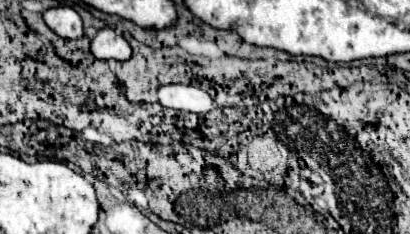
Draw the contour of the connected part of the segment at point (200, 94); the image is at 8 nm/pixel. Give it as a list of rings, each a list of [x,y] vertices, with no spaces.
[[[167,84],[159,88],[159,104],[181,110],[181,112],[195,112],[205,114],[213,108],[213,102],[207,92],[195,88],[195,86],[183,86],[183,84]]]

